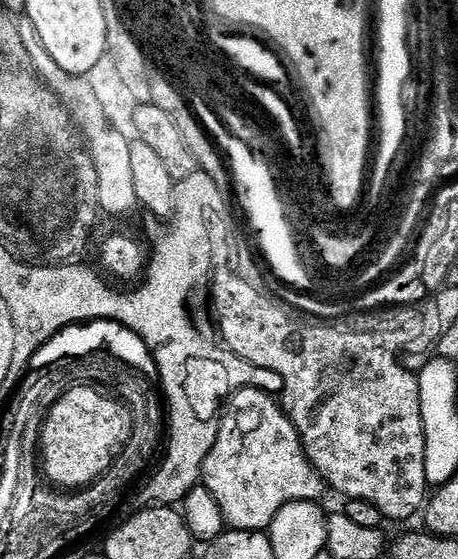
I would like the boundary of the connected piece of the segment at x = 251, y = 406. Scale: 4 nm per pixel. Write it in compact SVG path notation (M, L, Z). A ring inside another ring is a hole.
M255 386L236 391L225 403L224 413L218 424L216 444L212 444L212 452L208 452L204 460L200 482L208 488L208 492L212 492L216 504L220 504L220 512L224 512L224 520L231 530L266 532L269 531L276 514L290 501L319 501L320 496L314 490L294 490L291 494L282 494L278 499L274 499L278 486L285 484L289 474L296 473L298 469L307 471L311 469L310 461L292 420L285 412L279 413L279 410L279 399L267 391L257 390ZM276 412L279 413L279 418L274 418ZM214 478L234 478L234 480L248 480L248 482L214 482Z

